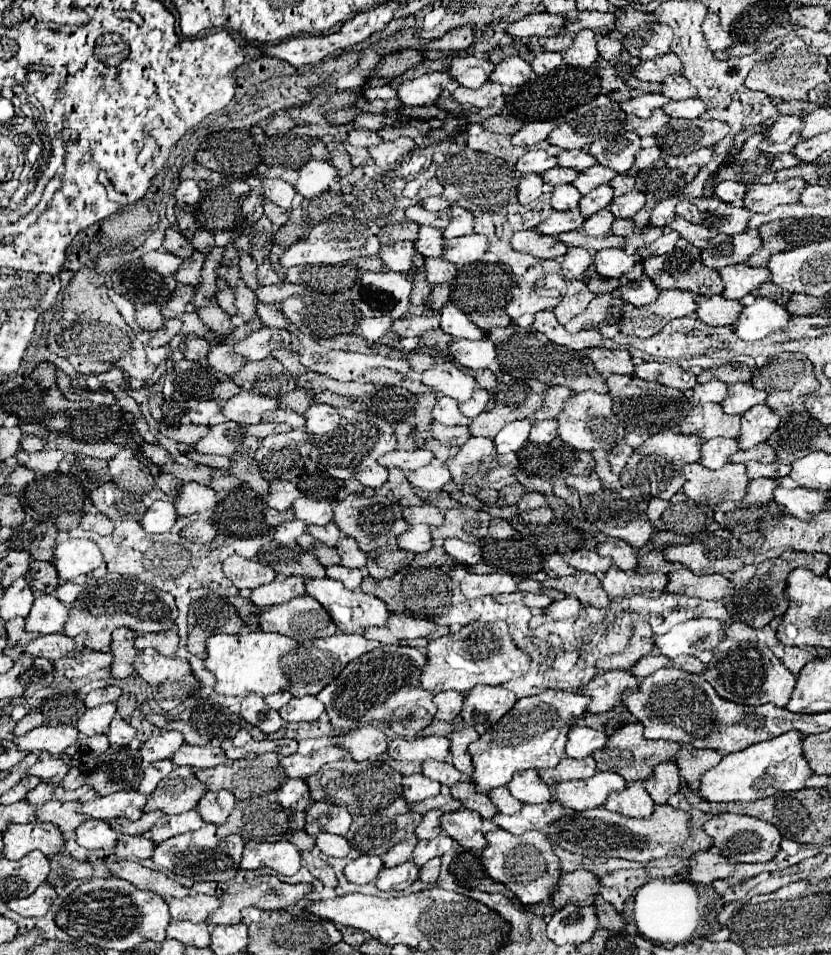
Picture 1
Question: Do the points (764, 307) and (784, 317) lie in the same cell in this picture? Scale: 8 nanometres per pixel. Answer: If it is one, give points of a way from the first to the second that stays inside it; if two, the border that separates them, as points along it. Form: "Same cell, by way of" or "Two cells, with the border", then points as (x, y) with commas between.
Same cell, by way of (774, 317)

